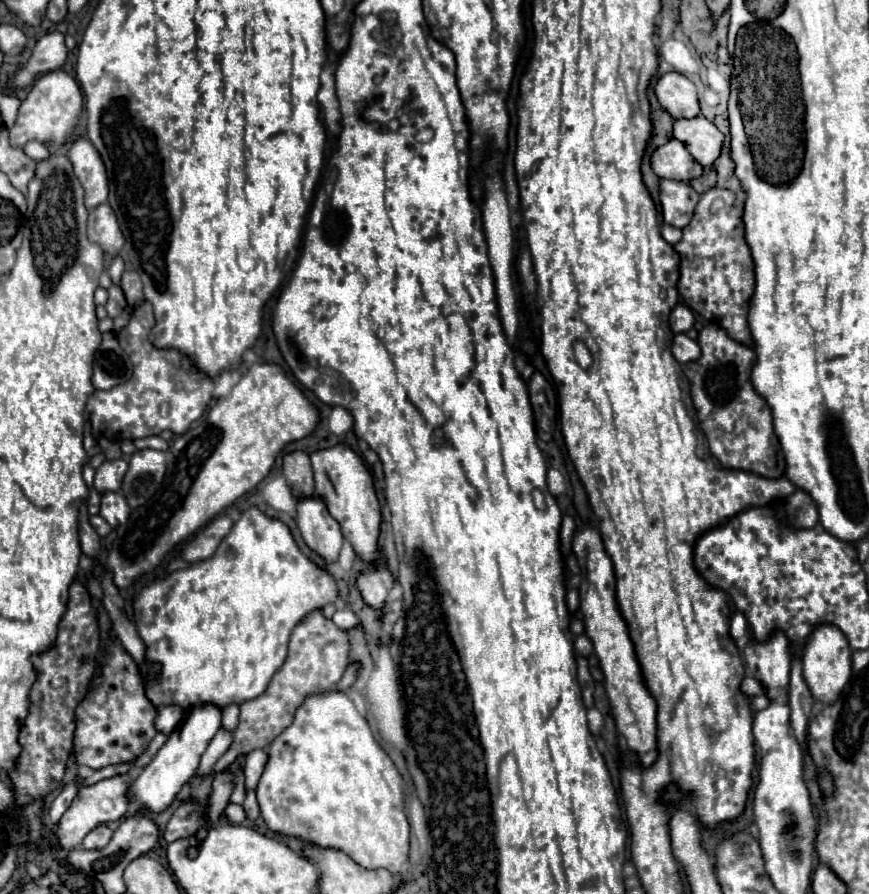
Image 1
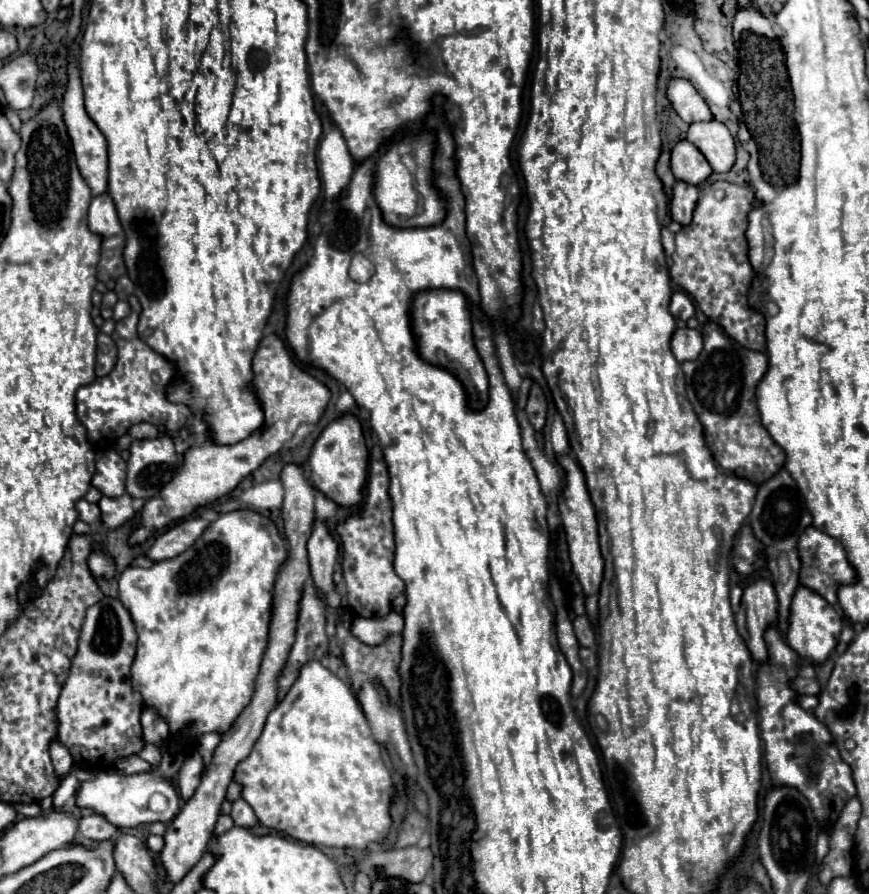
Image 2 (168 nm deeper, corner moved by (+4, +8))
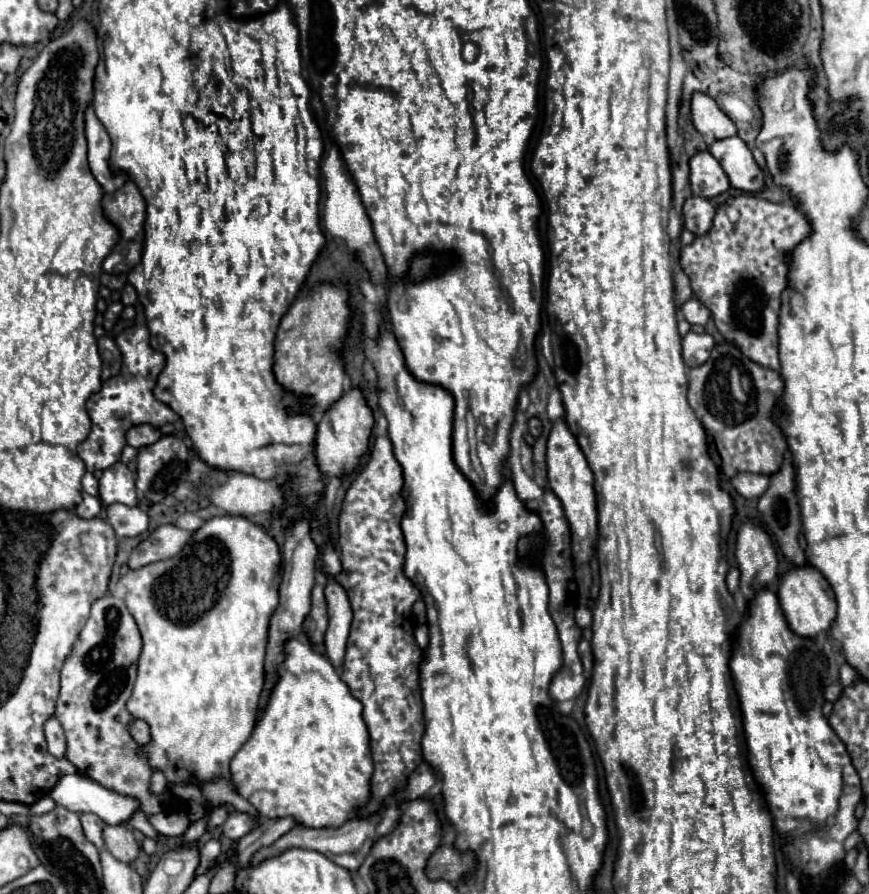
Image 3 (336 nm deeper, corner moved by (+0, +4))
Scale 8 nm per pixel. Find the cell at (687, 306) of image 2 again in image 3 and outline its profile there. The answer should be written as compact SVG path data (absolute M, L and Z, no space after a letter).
M696 298L688 300L684 306L682 306L682 314L684 318L690 322L690 324L706 324L708 318L710 318L710 310Z

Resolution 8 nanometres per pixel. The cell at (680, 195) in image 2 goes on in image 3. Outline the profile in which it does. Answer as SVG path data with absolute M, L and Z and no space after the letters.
M688 198L684 204L684 228L696 236L704 236L712 228L716 206L706 198Z

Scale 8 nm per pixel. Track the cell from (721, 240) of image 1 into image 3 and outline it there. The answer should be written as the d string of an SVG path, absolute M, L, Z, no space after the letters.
M744 194L738 198L732 198L732 206L740 210L738 226L734 226L726 216L726 204L718 208L714 226L706 236L698 236L690 246L682 248L682 268L692 280L692 290L696 298L710 308L712 318L716 322L718 332L724 336L728 344L734 344L740 348L740 352L750 358L752 362L770 368L780 370L778 362L778 314L780 314L780 296L784 288L788 286L788 260L794 252L794 248L810 238L812 226L808 216L798 210L792 202L768 202L764 198L758 198L754 194Z

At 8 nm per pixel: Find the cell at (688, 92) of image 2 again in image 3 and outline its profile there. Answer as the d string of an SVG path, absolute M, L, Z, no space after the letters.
M696 92L692 96L692 122L706 140L724 140L738 134L736 124L720 110L714 98Z

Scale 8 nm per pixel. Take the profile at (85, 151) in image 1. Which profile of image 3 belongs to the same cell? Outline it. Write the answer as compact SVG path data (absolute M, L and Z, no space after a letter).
M92 108L86 110L86 138L88 138L88 162L94 178L100 182L104 192L118 190L128 180L128 176L122 172L120 174L112 172L111 140Z

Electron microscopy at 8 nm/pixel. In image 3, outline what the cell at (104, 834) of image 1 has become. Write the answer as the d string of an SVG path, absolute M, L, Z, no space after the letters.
M80 814L80 820L82 820L84 836L86 836L96 848L102 848L102 846L104 846L102 828L104 828L106 824L104 824L98 816L94 816L94 814Z

